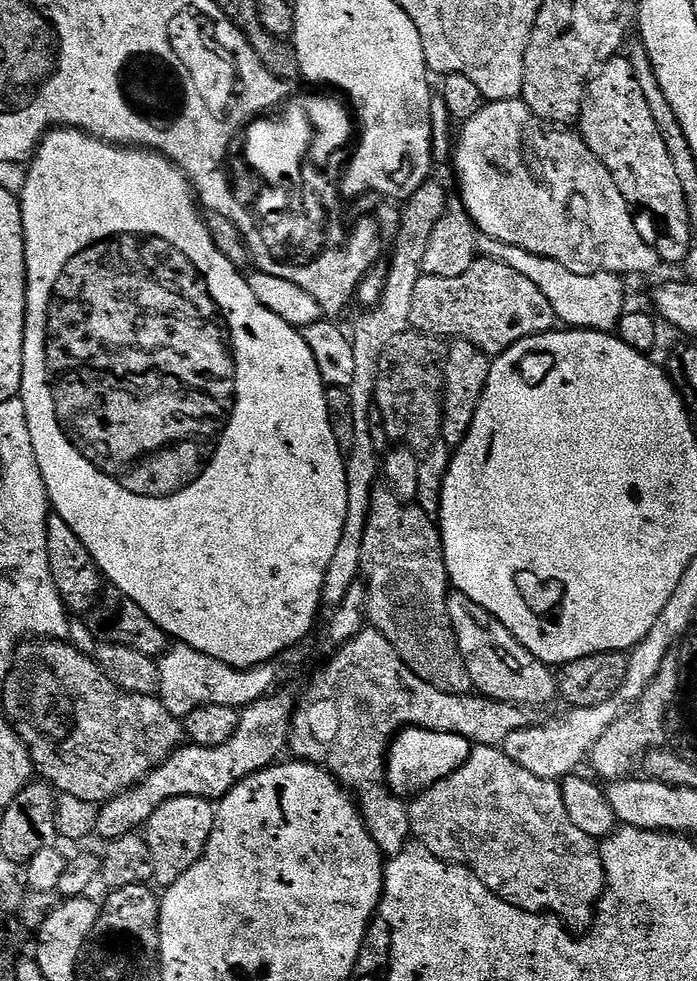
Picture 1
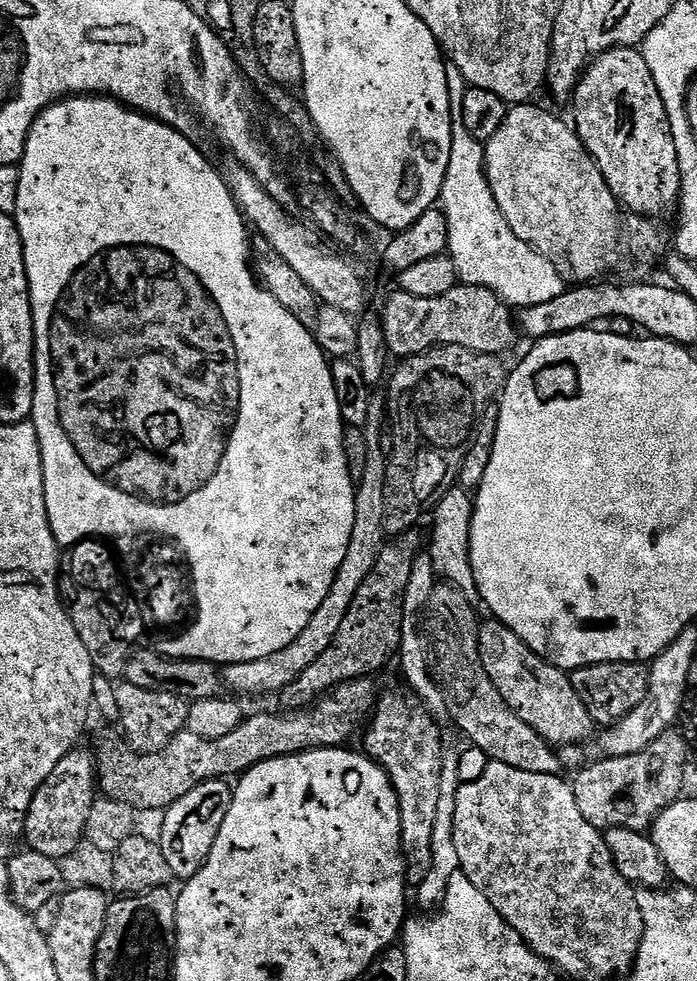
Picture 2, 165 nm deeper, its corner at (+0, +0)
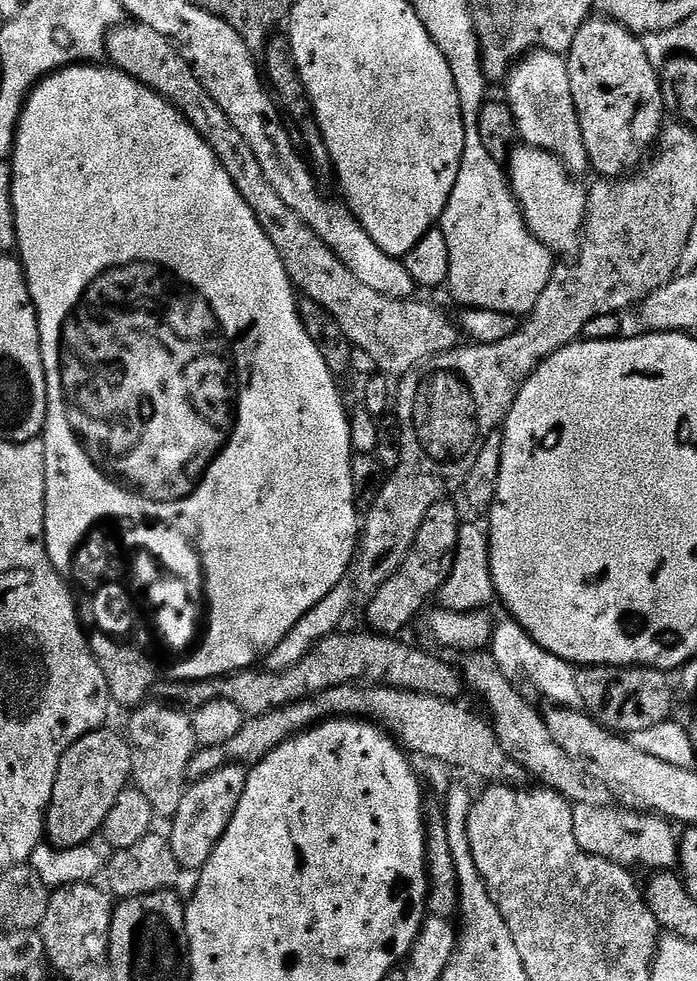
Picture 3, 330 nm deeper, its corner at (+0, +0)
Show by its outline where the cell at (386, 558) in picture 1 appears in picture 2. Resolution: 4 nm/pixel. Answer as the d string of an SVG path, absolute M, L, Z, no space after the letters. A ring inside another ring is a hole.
M440 582L430 594L426 611L422 616L422 628L426 633L427 643L430 645L432 676L445 694L451 723L457 724L468 735L467 743L485 752L489 761L506 762L506 766L514 766L518 770L530 770L534 774L555 776L561 771L559 768L562 768L561 757L557 753L556 756L552 753L555 752L553 745L543 740L533 728L526 726L526 722L522 722L522 718L518 718L518 714L514 714L514 710L506 706L502 694L498 694L498 686L490 682L490 674L486 674L486 666L482 666L482 654L478 650L481 621L476 620L476 612L472 609L472 603L469 597L464 596L451 584Z

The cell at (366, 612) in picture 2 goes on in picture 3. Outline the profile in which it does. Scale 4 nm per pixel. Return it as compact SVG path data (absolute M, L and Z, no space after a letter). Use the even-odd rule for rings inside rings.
M452 502L432 507L426 522L422 522L422 530L418 530L418 538L414 542L408 561L389 580L379 585L381 588L373 594L372 601L368 604L368 620L373 624L369 625L377 633L393 638L399 637L400 631L410 627L412 619L423 610L424 603L431 596L433 599L446 582L446 578L450 578L462 523L459 516L460 512Z

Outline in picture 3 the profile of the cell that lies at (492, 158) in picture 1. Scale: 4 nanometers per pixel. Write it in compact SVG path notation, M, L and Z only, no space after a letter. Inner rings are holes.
M530 144L513 147L506 161L508 179L512 181L512 193L524 211L524 220L530 231L553 254L579 253L582 245L584 221L588 215L588 193L575 175L554 154Z

